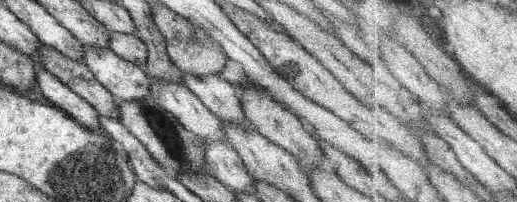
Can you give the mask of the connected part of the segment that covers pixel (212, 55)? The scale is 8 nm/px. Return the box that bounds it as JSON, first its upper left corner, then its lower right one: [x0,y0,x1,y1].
[166,28,227,77]

